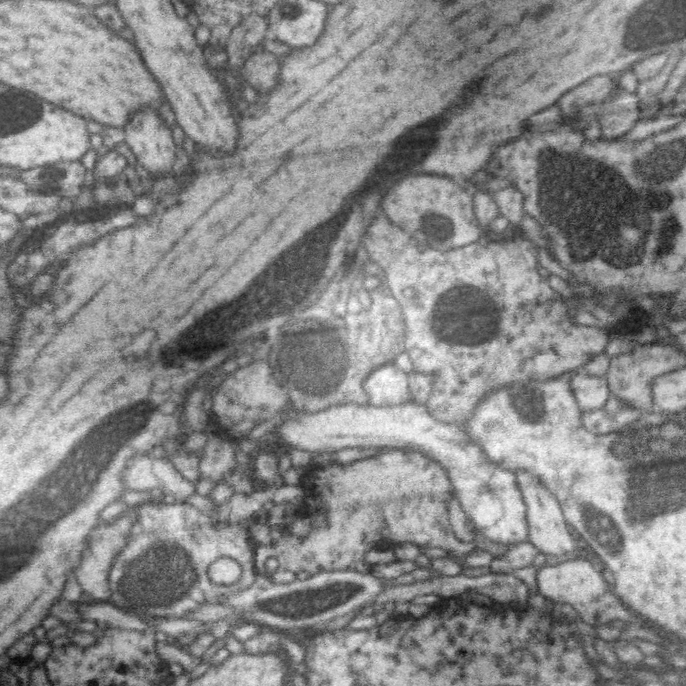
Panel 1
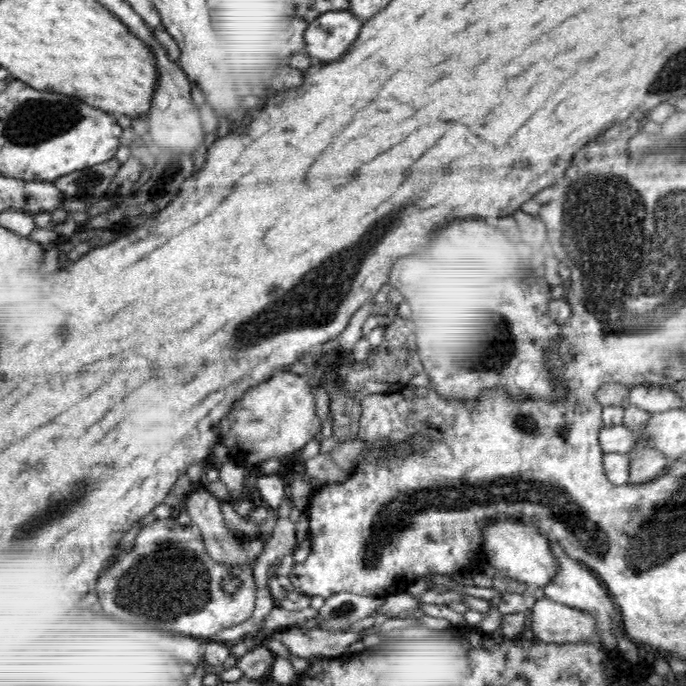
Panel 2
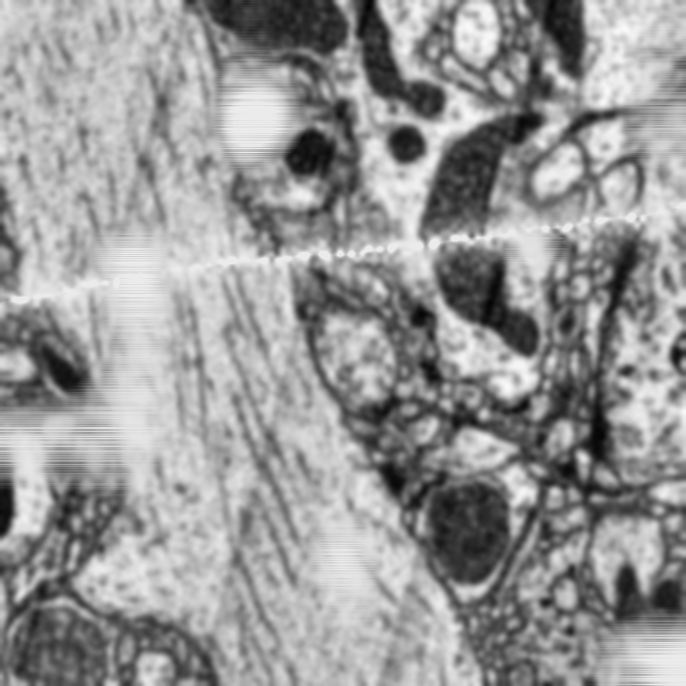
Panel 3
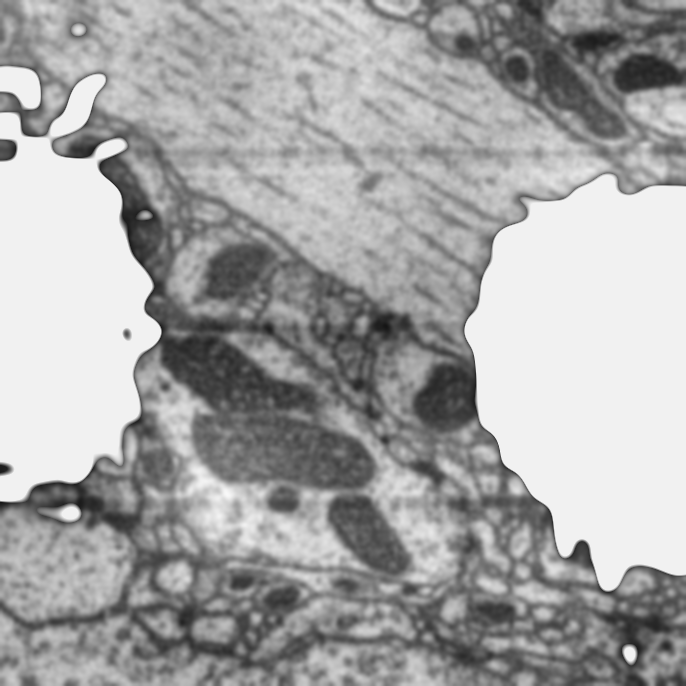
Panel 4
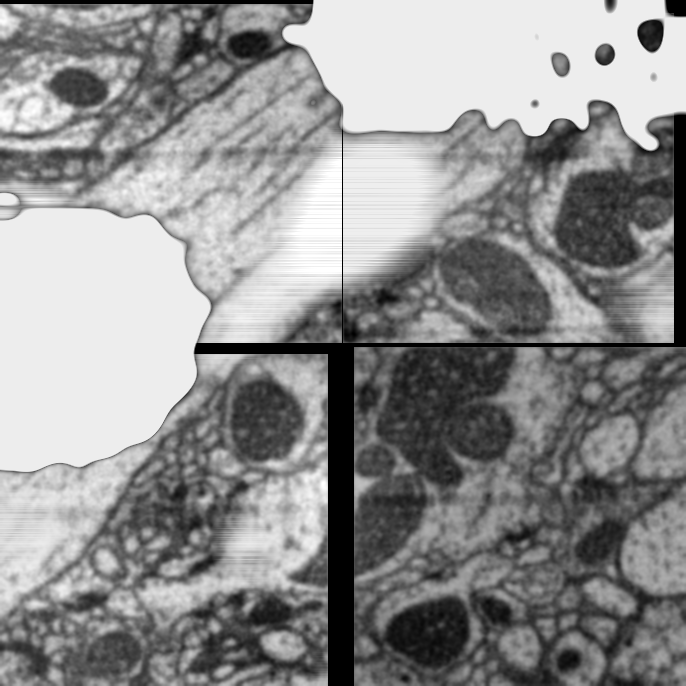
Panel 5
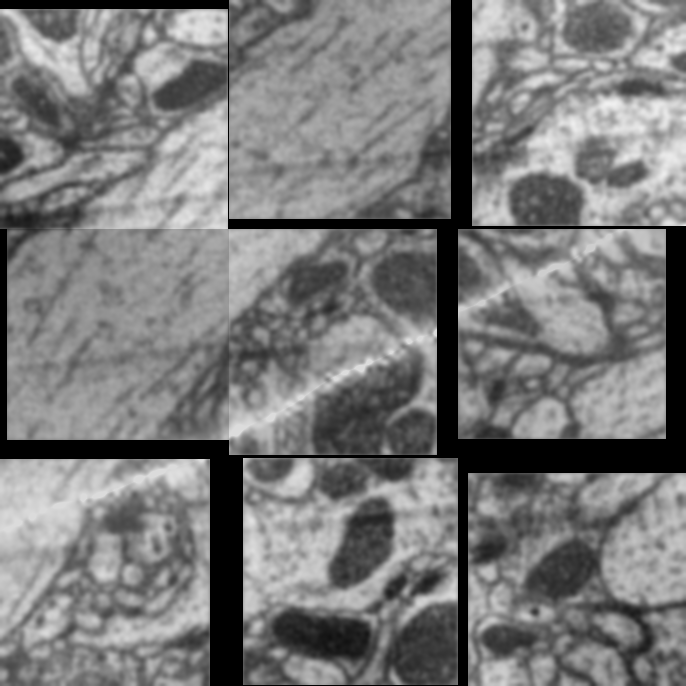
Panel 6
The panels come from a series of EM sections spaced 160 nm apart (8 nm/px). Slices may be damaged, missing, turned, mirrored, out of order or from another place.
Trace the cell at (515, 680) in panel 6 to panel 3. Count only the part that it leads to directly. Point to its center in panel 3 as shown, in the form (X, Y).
(618, 188)

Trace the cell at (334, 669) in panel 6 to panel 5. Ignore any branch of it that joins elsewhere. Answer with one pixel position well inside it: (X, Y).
(283, 645)

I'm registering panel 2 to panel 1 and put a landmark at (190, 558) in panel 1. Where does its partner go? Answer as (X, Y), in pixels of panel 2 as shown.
(197, 571)

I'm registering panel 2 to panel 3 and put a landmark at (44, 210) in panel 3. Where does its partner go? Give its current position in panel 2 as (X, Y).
(335, 95)

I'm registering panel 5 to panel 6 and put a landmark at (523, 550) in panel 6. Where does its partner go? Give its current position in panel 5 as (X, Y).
(549, 527)

